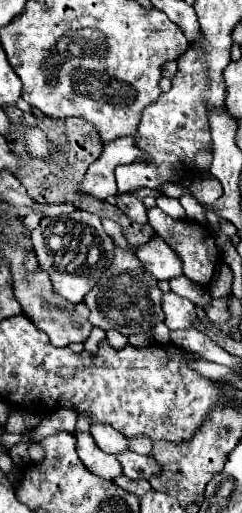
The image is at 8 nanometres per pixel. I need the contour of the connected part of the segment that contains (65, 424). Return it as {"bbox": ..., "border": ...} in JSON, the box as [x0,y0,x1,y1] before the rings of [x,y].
{"bbox":[30,408,78,442],"border":[[[66,408],[54,410],[50,416],[42,418],[42,422],[34,428],[30,442],[40,442],[40,438],[56,434],[56,432],[74,432],[76,418],[78,418],[76,410],[66,410]]]}

